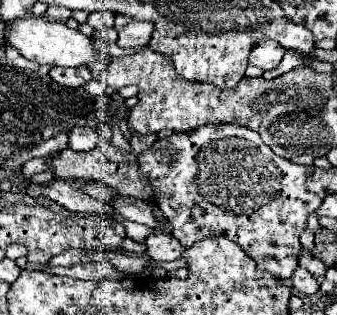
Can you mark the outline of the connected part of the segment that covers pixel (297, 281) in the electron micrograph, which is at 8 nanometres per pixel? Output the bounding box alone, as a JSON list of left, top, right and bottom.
[291,269,319,295]

